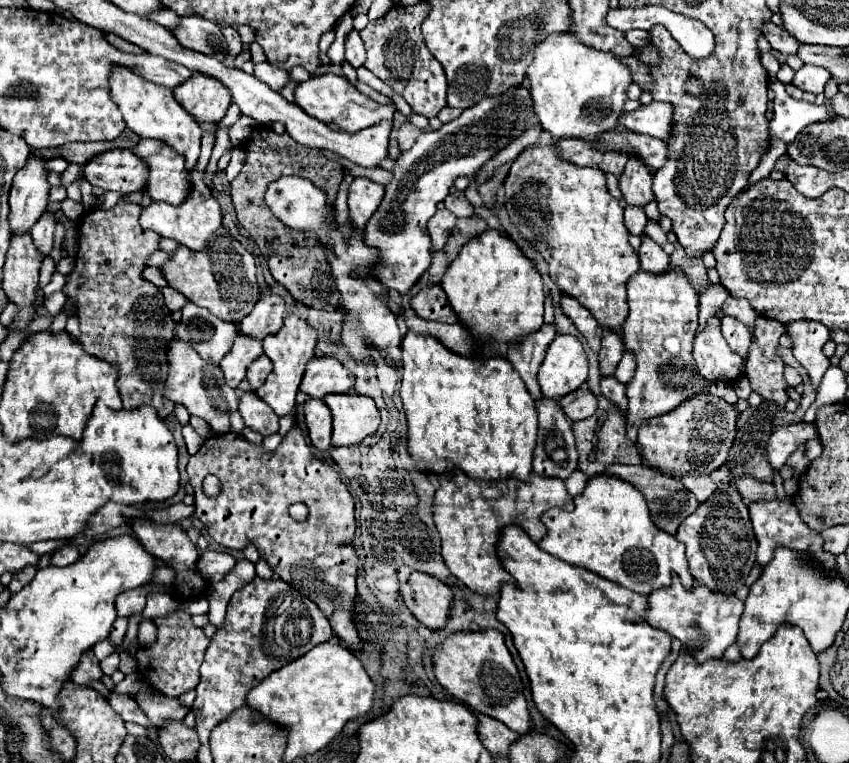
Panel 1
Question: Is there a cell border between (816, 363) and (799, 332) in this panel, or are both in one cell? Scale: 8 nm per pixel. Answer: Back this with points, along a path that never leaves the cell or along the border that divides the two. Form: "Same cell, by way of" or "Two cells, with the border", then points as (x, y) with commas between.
Same cell, by way of (809, 352)

